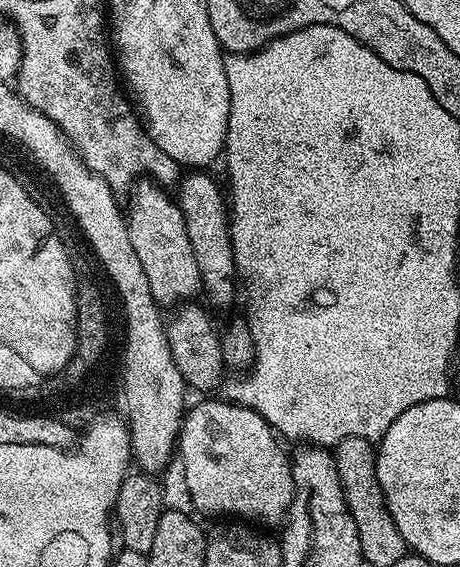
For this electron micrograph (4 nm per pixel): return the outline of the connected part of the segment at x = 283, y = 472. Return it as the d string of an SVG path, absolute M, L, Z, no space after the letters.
M216 397L205 398L208 400L197 407L189 406L184 416L184 425L180 428L178 465L184 470L184 484L190 491L191 506L216 515L212 517L235 517L240 521L261 519L264 523L279 524L287 516L294 493L292 459L284 452L285 444L254 409L227 402L220 397L212 398Z

